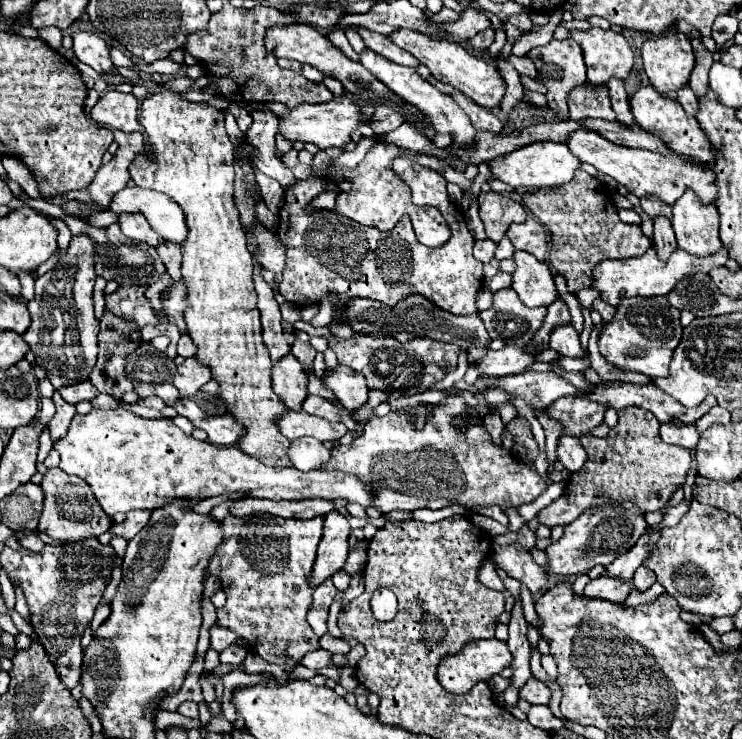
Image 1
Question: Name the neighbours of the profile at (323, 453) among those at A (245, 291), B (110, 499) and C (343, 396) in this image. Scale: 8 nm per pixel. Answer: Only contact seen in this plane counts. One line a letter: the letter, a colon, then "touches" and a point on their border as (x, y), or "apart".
A: touches (287, 454)
B: touches (305, 471)
C: apart

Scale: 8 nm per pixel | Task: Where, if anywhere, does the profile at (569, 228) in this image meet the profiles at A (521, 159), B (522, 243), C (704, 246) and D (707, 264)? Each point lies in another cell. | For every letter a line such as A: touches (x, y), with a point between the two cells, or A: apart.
A: touches (571, 179)
B: touches (536, 219)
C: apart
D: touches (615, 259)

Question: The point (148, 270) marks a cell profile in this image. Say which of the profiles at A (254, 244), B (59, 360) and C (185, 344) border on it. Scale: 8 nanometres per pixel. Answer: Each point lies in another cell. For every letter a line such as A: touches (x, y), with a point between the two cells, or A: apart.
A: apart
B: touches (92, 259)
C: apart

